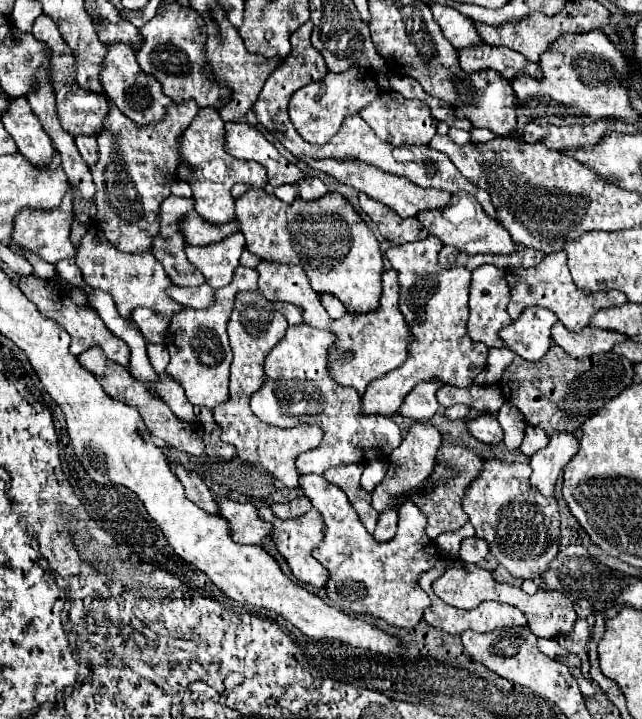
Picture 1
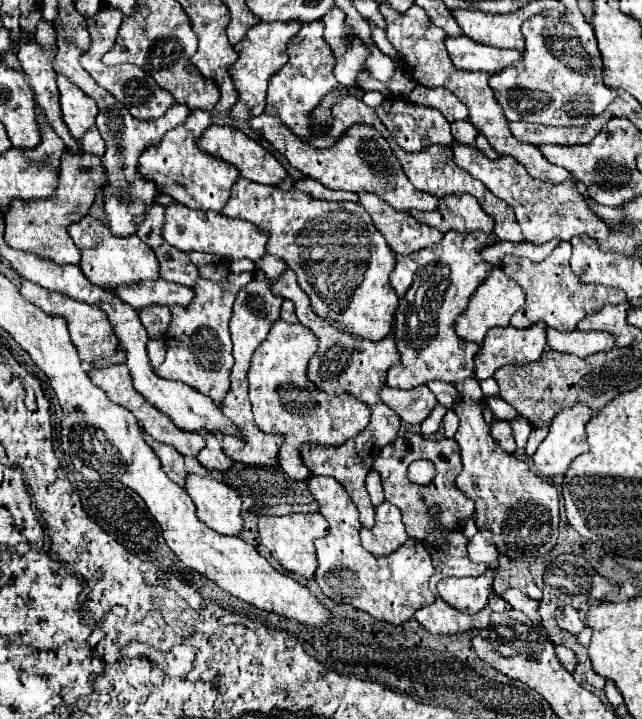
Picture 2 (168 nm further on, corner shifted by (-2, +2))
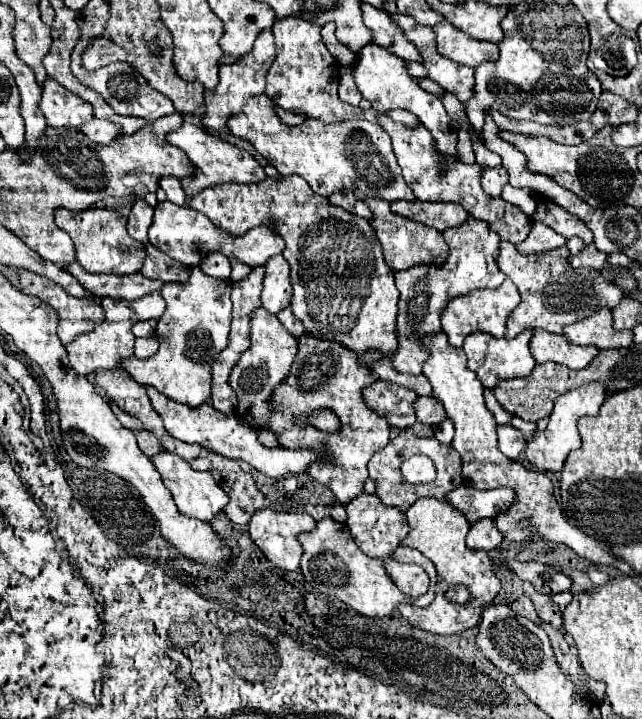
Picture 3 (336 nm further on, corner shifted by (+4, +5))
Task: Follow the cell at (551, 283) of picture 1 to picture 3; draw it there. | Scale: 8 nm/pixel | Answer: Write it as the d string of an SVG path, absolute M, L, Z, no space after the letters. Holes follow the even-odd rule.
M500 242L498 268L518 286L522 302L514 308L508 318L506 338L514 338L526 328L544 328L560 334L564 326L578 322L600 308L614 308L624 298L624 292L602 278L592 268L572 268L568 262L568 248L556 248L540 254L522 256L510 242Z

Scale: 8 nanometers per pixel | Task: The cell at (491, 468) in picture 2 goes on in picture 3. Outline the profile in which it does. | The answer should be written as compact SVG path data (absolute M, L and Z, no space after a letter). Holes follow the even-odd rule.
M430 334L424 338L424 344L432 350L430 358L424 362L422 374L430 380L434 398L442 402L448 418L454 422L456 434L452 440L452 446L462 458L462 478L466 486L474 486L478 490L488 490L488 488L512 488L516 492L518 502L498 518L496 528L502 532L504 540L510 540L518 546L534 542L538 538L550 540L550 542L562 542L574 552L578 552L582 558L598 564L598 566L610 566L610 568L620 568L624 562L614 558L612 548L608 544L602 544L580 530L574 530L568 522L566 516L562 514L556 498L554 498L554 488L552 480L544 472L532 472L526 470L520 462L506 458L498 446L496 446L496 420L494 414L486 408L484 396L482 396L482 382L468 370L466 366L466 354L462 348L454 348L448 344L446 334Z

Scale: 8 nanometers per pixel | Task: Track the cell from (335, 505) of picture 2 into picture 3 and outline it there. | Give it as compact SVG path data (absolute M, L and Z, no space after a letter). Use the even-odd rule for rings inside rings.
M322 518L318 522L316 530L312 530L308 534L300 534L300 542L304 546L304 556L302 556L302 564L300 564L304 578L318 592L340 598L342 602L352 606L362 616L382 618L382 616L390 616L404 602L416 604L416 606L428 606L434 600L434 582L436 582L434 564L418 550L399 546L394 552L394 560L414 562L414 564L422 566L430 578L428 592L420 598L410 598L408 594L398 590L398 586L392 582L392 578L386 574L386 570L380 570L380 560L370 560L364 552L358 550L356 542L350 536L350 530L344 524L334 522L332 518Z

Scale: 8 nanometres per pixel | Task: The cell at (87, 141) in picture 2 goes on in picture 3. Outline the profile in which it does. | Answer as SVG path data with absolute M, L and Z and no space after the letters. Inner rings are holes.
M92 118L90 122L82 124L80 130L92 140L92 142L98 142L98 144L106 144L106 142L112 142L118 134L118 126L112 124L112 122L106 122L106 120L98 120L98 118Z

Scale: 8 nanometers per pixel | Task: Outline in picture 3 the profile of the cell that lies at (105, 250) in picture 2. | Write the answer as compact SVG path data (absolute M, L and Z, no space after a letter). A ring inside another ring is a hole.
M88 208L82 212L56 212L56 226L70 234L78 264L92 274L136 274L146 258L144 244L130 238L126 232L126 218L106 208Z

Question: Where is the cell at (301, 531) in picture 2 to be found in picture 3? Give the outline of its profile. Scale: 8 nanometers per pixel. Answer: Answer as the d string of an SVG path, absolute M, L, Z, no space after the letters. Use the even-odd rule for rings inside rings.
M270 508L266 510L258 510L252 520L250 520L250 536L256 542L256 546L264 552L264 556L282 570L298 570L300 560L302 560L302 544L298 542L298 534L314 530L316 520L310 518L310 514L294 514L294 512L286 512L286 514L278 514L272 512Z

